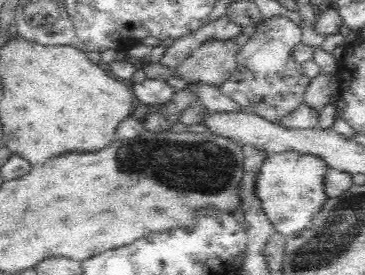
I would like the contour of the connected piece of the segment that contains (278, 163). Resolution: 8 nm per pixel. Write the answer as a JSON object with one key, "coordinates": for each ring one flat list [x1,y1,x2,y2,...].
{"coordinates":[[286,151,269,155,257,180,257,194,276,232,291,238,311,226,328,201,327,176,331,170,331,165,315,153]]}

